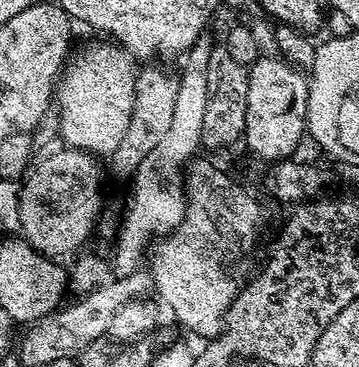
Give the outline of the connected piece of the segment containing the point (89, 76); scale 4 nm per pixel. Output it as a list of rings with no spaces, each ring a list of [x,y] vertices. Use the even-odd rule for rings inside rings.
[[[96,41],[93,45],[78,50],[76,58],[72,57],[67,62],[59,78],[58,88],[54,93],[54,105],[55,108],[60,108],[60,137],[64,140],[61,142],[69,149],[82,149],[93,155],[111,154],[112,150],[118,147],[126,127],[130,127],[130,115],[136,98],[137,74],[132,73],[133,62],[119,44],[108,44],[112,45],[103,45]]]

